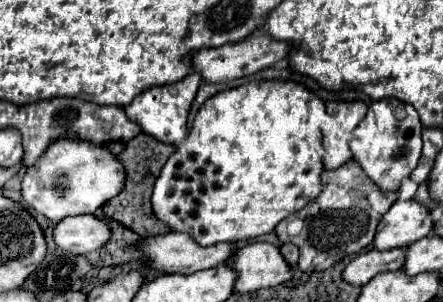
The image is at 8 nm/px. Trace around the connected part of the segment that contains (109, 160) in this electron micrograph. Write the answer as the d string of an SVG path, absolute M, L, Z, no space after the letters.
M57 140L51 148L47 148L45 156L41 156L39 162L25 172L21 196L33 210L47 216L51 222L59 222L65 216L93 214L107 200L119 194L123 180L123 166L119 166L115 156L103 146L79 144L77 140Z

